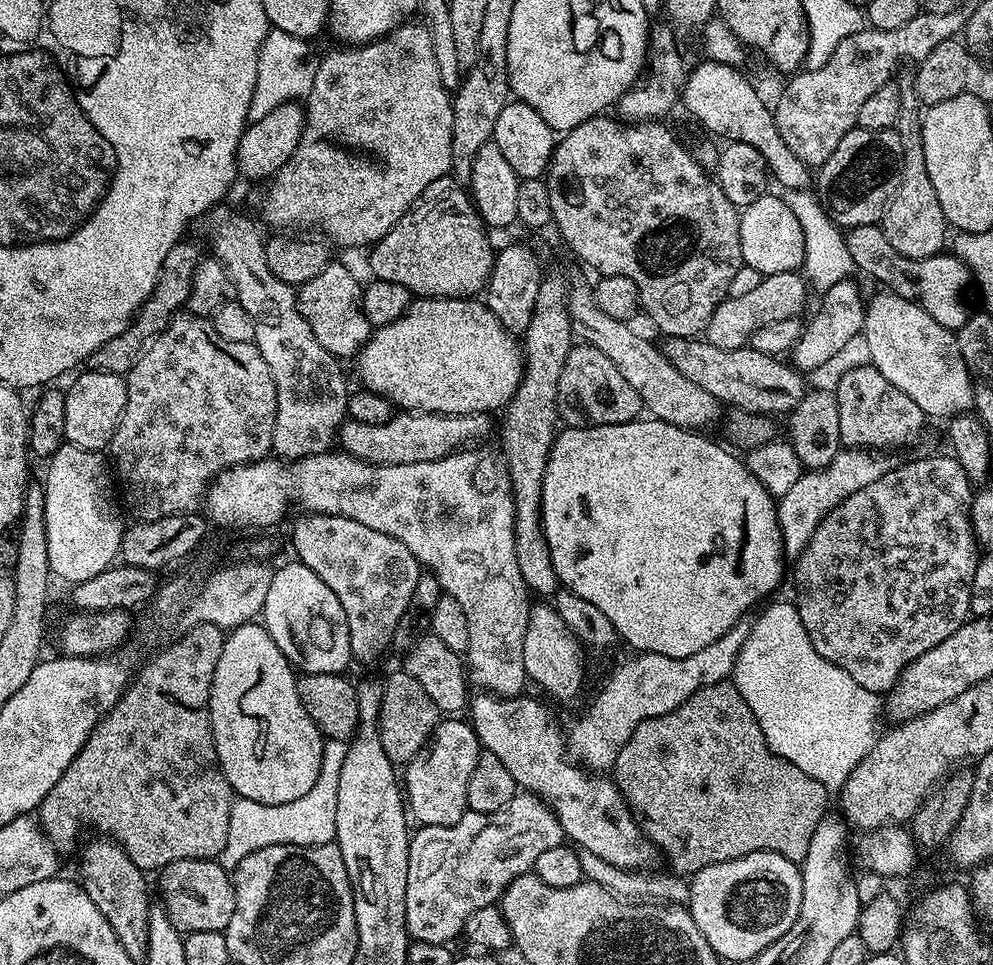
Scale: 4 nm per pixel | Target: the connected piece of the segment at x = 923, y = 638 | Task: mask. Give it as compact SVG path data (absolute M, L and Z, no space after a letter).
M951 455L928 456L925 460L912 460L901 468L892 468L881 471L876 479L870 482L870 486L862 486L854 494L850 494L836 508L830 510L820 520L812 537L808 539L808 545L795 557L796 573L792 580L796 583L796 597L794 603L800 612L802 626L818 654L829 660L834 666L846 670L858 686L862 686L871 692L882 694L896 683L901 669L914 658L921 656L926 650L938 646L947 636L958 627L956 620L956 607L960 604L960 595L965 595L966 589L971 585L972 576L976 572L977 541L970 527L970 516L966 511L966 496L964 491L970 487L970 481L960 469L960 463Z

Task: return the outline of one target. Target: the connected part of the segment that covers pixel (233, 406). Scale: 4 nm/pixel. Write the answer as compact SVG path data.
M187 310L173 316L168 327L141 351L135 366L126 373L126 383L128 386L126 406L120 419L120 425L116 427L116 432L112 436L110 453L112 452L113 461L111 460L111 463L114 465L115 475L118 477L118 488L122 493L123 503L126 505L127 511L129 508L136 515L133 517L140 520L157 520L166 518L175 512L190 512L199 509L202 504L201 489L216 475L228 468L235 468L237 464L250 464L254 460L263 460L272 452L274 418L276 417L276 387L274 378L270 374L270 366L266 366L255 343L226 342L226 338L222 338L222 334L218 334L218 330L214 330L211 319L194 316Z

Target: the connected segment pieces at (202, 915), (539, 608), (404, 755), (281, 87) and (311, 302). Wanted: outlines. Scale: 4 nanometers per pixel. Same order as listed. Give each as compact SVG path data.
M215 859L179 860L166 865L159 873L160 896L164 912L181 934L198 930L223 932L234 918L236 887L232 885L229 869Z
M536 602L529 607L526 632L522 638L524 674L545 688L556 700L572 700L584 684L584 660L580 657L582 645L572 631L558 618L555 607L548 602Z
M403 670L392 672L388 681L383 681L380 719L378 731L382 748L386 757L395 766L406 766L422 750L422 746L428 743L432 732L442 719L442 713L436 709L434 702L430 702L430 694L422 690L420 683L410 678L410 674Z
M272 28L269 31L258 58L258 78L248 111L249 121L266 118L270 110L307 97L314 86L314 74L320 68L320 60L312 46L309 41L300 40L294 34L286 34L286 30Z
M330 262L321 272L314 274L314 278L310 278L310 282L299 285L298 303L300 312L304 316L304 320L310 322L310 330L314 330L314 338L318 338L320 345L334 357L355 357L369 338L370 325L360 308L361 291L361 281L356 281L355 274L346 265L336 264L336 262Z

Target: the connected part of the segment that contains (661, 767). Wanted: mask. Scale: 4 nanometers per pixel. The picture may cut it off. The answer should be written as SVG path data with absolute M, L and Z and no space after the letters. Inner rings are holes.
M732 682L706 686L690 698L686 698L686 702L682 702L682 706L670 710L670 714L662 714L658 718L650 718L646 722L642 722L636 727L634 734L630 734L626 746L622 746L614 765L615 772L615 786L623 794L629 808L639 817L638 823L645 836L652 841L652 846L657 853L668 859L669 865L667 867L679 874L695 874L701 868L711 864L737 860L751 852L777 852L782 854L782 858L786 858L799 866L803 864L806 858L806 850L810 850L810 838L814 838L814 830L818 826L818 822L829 811L829 789L824 788L822 782L810 778L810 774L802 774L802 770L798 770L798 766L786 762L782 757L771 752L754 714L750 710L750 706L746 706L742 694L736 689L735 683Z

